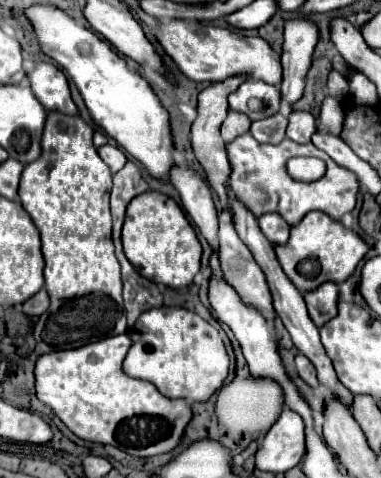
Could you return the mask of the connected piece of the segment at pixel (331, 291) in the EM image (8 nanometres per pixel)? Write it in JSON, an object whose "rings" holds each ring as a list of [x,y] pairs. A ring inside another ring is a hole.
{"rings":[[[323,283],[319,289],[305,293],[305,303],[309,309],[311,319],[317,327],[325,325],[329,319],[337,315],[337,301],[339,301],[339,285],[337,283]]]}

